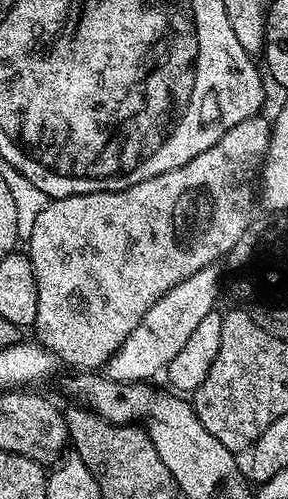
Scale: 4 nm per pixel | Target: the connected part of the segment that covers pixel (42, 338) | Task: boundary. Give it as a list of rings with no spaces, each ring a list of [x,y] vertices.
[[[254,115],[243,119],[243,123],[235,123],[231,131],[207,147],[207,151],[183,163],[183,167],[114,193],[84,193],[46,203],[27,238],[27,255],[33,264],[39,295],[35,337],[42,348],[48,349],[58,362],[78,361],[78,366],[100,370],[123,347],[144,313],[169,288],[200,268],[220,262],[238,242],[243,229],[251,224],[249,204],[253,197],[255,201],[255,182],[265,163],[272,134],[270,118]]]

